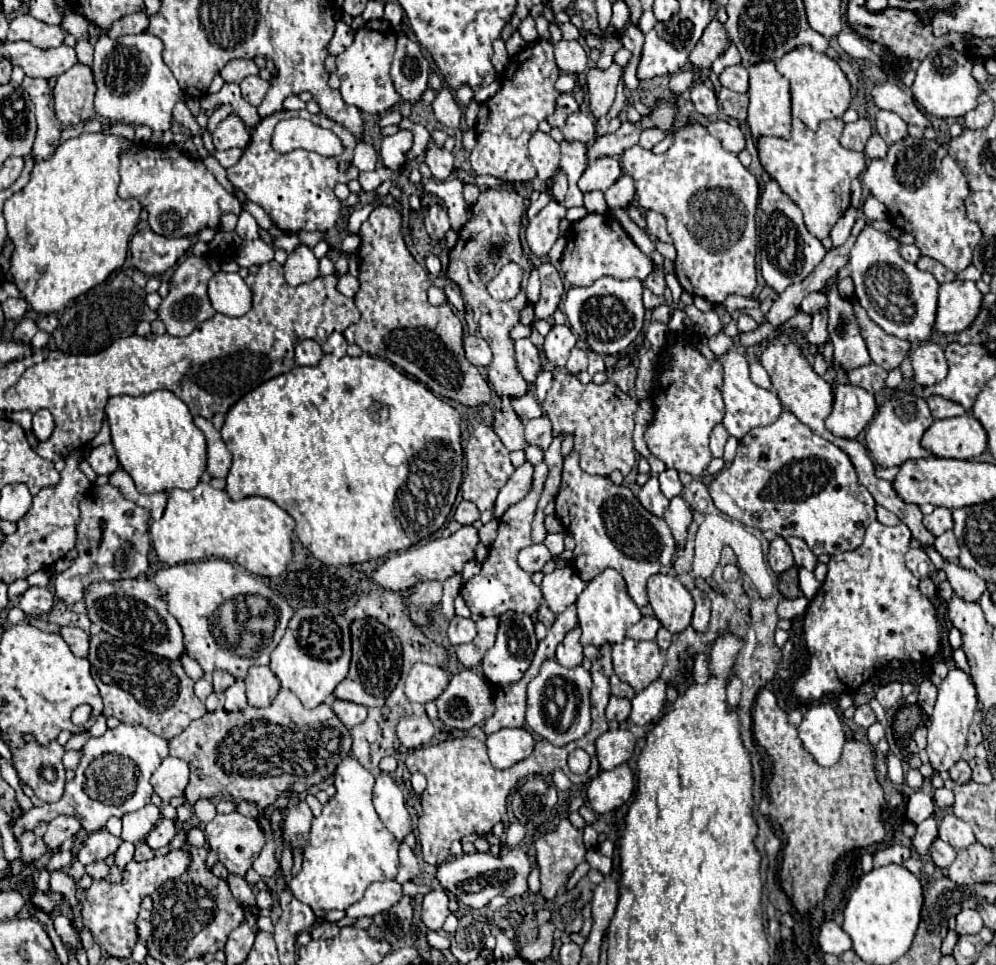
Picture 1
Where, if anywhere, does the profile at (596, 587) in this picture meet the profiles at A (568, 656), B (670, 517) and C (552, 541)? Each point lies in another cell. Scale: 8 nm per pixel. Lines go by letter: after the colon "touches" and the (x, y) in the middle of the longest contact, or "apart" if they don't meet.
A: touches (580, 635)
B: apart
C: apart

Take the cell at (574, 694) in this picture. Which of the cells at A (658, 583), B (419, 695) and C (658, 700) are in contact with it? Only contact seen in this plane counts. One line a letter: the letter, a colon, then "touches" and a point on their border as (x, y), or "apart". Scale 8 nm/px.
A: apart
B: apart
C: apart

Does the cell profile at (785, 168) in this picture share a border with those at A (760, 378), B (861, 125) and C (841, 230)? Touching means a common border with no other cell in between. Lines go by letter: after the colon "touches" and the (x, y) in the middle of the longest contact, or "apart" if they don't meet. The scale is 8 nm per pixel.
A: apart
B: touches (846, 147)
C: touches (837, 220)

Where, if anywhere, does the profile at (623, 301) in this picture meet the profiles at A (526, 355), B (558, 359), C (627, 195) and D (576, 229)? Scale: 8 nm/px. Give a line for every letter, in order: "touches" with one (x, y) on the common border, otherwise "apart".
A: apart
B: touches (572, 331)
C: apart
D: touches (610, 276)

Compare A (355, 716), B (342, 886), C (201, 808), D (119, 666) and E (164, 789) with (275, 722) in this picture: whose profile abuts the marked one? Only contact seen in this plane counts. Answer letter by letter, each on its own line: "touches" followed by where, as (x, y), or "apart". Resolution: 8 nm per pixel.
A: touches (338, 717)
B: touches (340, 762)
C: touches (204, 798)
D: touches (188, 725)
E: touches (189, 770)

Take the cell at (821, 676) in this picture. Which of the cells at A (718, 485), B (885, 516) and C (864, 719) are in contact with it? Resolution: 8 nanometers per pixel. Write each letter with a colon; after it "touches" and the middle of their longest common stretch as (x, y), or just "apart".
A: touches (857, 546)
B: touches (886, 524)
C: apart

